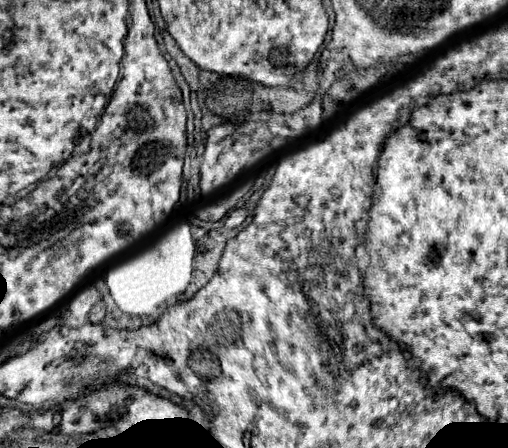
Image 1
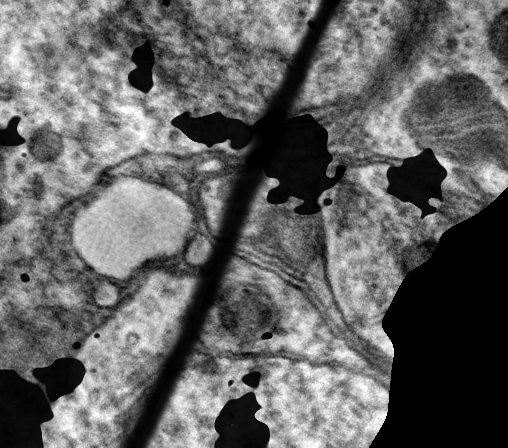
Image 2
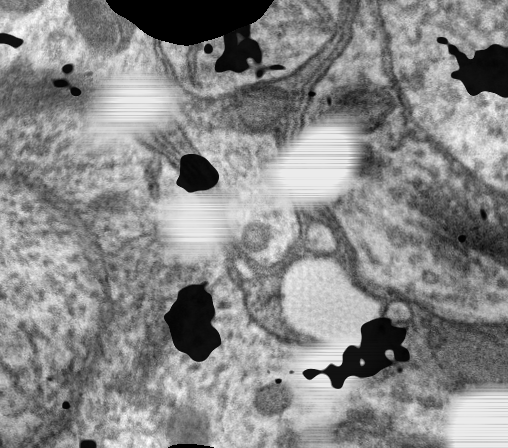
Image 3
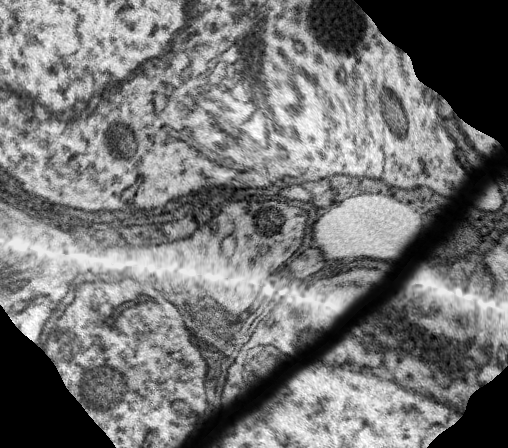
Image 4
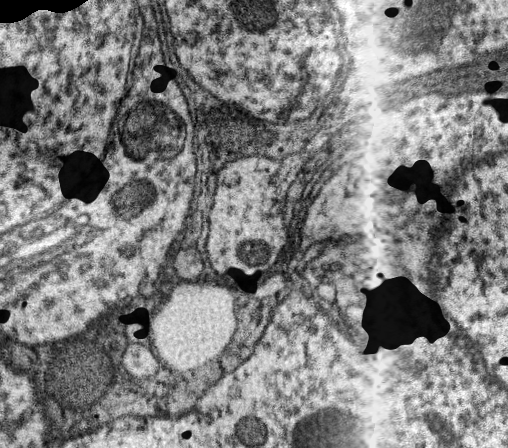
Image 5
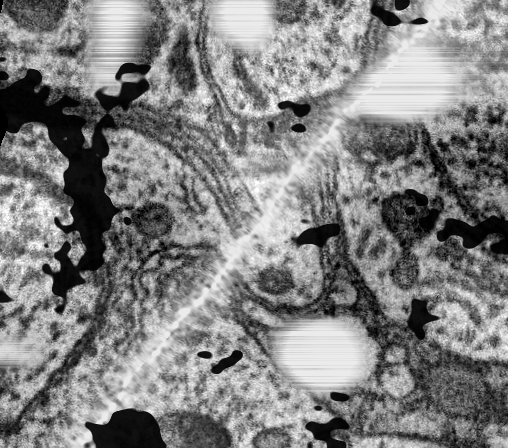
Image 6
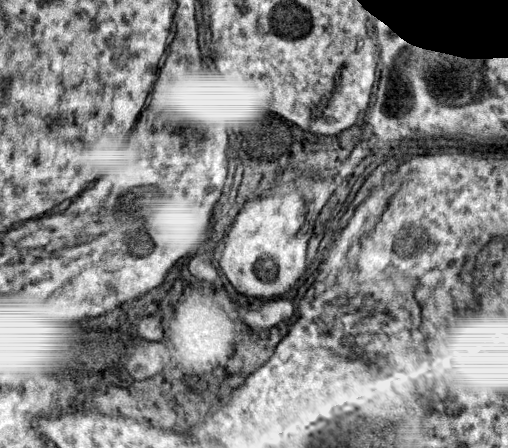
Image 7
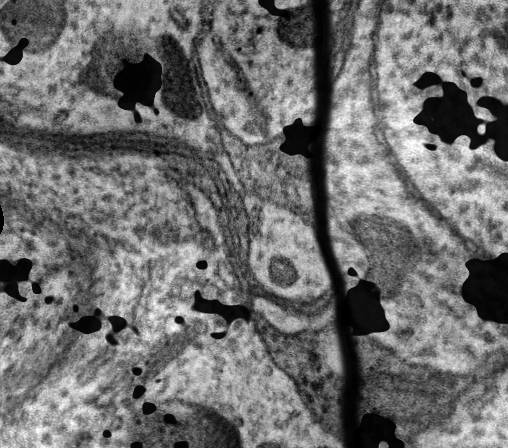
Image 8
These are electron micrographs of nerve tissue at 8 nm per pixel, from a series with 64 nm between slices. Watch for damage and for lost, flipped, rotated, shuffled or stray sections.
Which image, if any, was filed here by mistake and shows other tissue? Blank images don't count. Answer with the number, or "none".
none

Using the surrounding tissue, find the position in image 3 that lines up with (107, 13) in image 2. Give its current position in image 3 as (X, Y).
(136, 405)

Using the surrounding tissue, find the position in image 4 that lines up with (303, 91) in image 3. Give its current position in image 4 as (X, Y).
(225, 362)

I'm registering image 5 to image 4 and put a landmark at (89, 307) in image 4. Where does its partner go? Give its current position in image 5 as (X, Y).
(321, 57)

